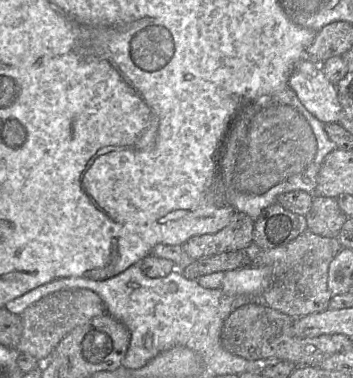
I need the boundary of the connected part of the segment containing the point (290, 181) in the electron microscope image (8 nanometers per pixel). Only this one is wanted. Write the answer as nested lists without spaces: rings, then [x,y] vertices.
[[[289,86],[274,95],[261,97],[236,114],[224,152],[218,156],[226,200],[236,212],[247,214],[255,222],[265,208],[276,202],[280,194],[290,191],[314,193],[322,162],[335,148],[324,124],[304,107]]]

